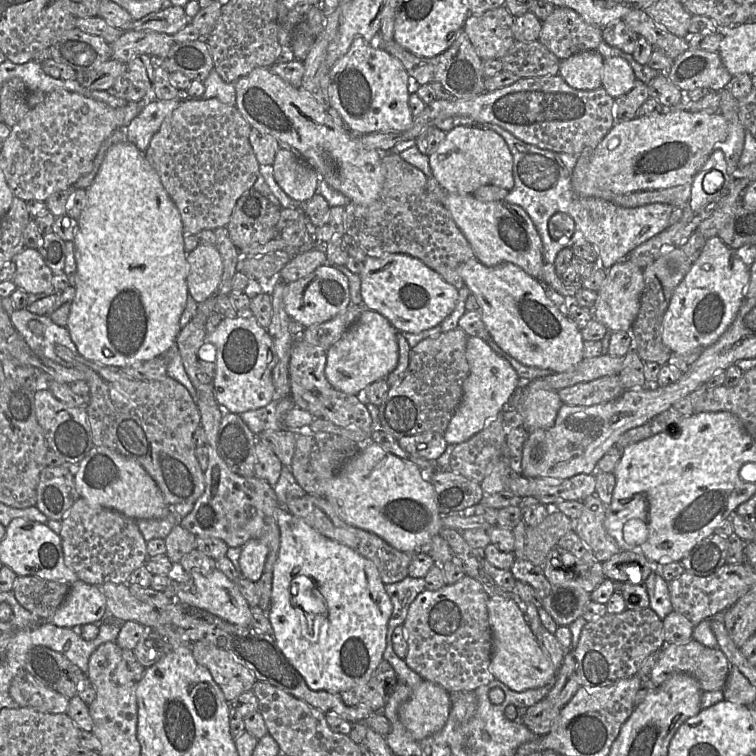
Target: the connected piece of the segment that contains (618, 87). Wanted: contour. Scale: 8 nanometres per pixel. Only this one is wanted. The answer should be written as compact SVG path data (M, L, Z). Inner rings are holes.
M621 57L604 59L602 87L616 99L628 93L635 84L636 76L631 65Z

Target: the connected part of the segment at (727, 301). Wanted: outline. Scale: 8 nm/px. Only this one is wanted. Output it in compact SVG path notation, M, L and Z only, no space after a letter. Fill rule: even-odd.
M718 236L706 240L706 245L693 263L684 279L673 291L668 308L663 315L661 337L663 344L672 353L687 354L697 348L706 348L715 343L735 320L743 302L745 289L750 280L750 267L731 250Z

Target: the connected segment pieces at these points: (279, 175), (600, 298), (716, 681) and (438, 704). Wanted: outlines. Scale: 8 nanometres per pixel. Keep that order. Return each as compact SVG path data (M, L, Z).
M280 147L273 171L278 185L297 204L305 204L317 193L319 175L293 151Z
M628 259L615 263L607 269L605 280L597 292L597 299L592 310L594 318L611 332L630 331L639 312L643 290L643 269Z
M694 638L684 644L666 644L659 652L650 679L659 686L675 674L686 673L694 677L703 691L722 690L729 674L730 663L720 648L710 648Z
M423 680L398 709L402 725L415 740L440 731L451 709L449 693L440 685Z

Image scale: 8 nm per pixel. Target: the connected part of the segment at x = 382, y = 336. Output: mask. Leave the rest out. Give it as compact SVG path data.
M364 309L358 319L327 350L325 376L331 386L351 395L358 395L369 384L386 380L398 364L397 330L381 314Z

